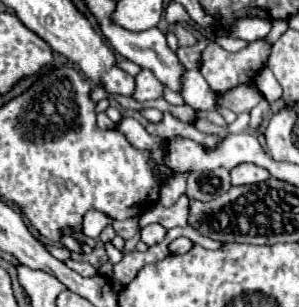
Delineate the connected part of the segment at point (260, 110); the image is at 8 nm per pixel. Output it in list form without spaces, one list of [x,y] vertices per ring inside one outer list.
[[[262,99],[262,101],[260,101],[260,103],[250,111],[250,115],[252,115],[250,131],[252,131],[252,133],[256,133],[256,131],[260,129],[260,125],[264,123],[264,119],[268,117],[268,113],[270,113],[270,105],[268,105],[266,99]]]

